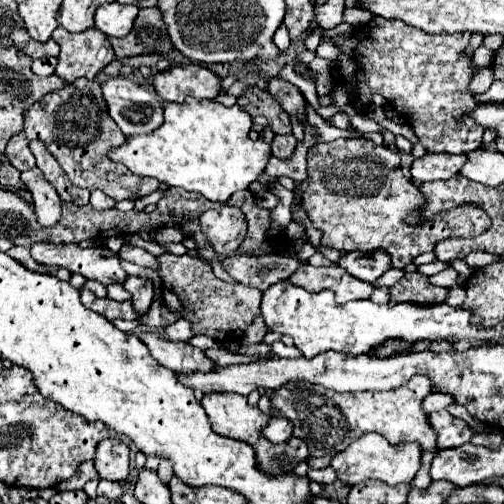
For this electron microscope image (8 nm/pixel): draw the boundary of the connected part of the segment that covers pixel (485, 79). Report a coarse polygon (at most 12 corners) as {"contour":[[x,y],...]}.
{"contour":[[491,67],[483,68],[469,83],[474,93],[486,92],[493,82]]}

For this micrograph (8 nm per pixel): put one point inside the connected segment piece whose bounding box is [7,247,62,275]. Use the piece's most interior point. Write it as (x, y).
(22, 255)

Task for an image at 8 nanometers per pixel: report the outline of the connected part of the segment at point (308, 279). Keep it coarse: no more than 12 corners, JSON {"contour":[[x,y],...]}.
{"contour":[[301,265],[289,279],[307,291],[329,289],[337,303],[369,299],[371,283],[345,271]]}

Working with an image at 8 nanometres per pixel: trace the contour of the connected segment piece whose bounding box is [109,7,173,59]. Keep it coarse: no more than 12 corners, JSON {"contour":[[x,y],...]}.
{"contour":[[139,9],[123,39],[109,37],[119,59],[173,51],[159,9]]}

